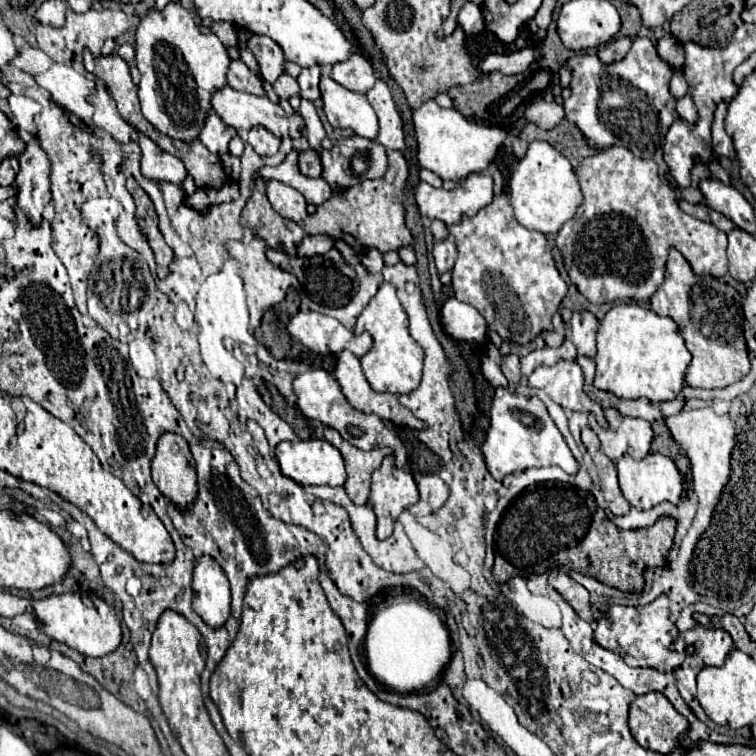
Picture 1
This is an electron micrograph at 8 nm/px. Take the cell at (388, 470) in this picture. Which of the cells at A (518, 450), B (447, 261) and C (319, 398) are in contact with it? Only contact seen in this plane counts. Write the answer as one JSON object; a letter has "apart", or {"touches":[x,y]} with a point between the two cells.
{"A":"apart","B":"apart","C":{"touches":[395,463]}}

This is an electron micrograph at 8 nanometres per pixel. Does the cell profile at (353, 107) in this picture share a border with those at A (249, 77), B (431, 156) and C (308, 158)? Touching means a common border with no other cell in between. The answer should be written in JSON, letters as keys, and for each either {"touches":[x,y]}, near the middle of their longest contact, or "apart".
{"A":"apart","B":"apart","C":"apart"}

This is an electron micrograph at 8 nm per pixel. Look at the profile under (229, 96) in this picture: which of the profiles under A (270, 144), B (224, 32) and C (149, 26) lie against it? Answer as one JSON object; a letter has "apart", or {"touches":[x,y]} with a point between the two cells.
{"A":{"touches":[267,129]},"B":"apart","C":{"touches":[212,96]}}

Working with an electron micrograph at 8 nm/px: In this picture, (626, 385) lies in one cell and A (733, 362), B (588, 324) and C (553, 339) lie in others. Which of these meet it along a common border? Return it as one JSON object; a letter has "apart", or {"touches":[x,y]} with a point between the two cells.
{"A":{"touches":[680,334]},"B":{"touches":[595,339]},"C":"apart"}

